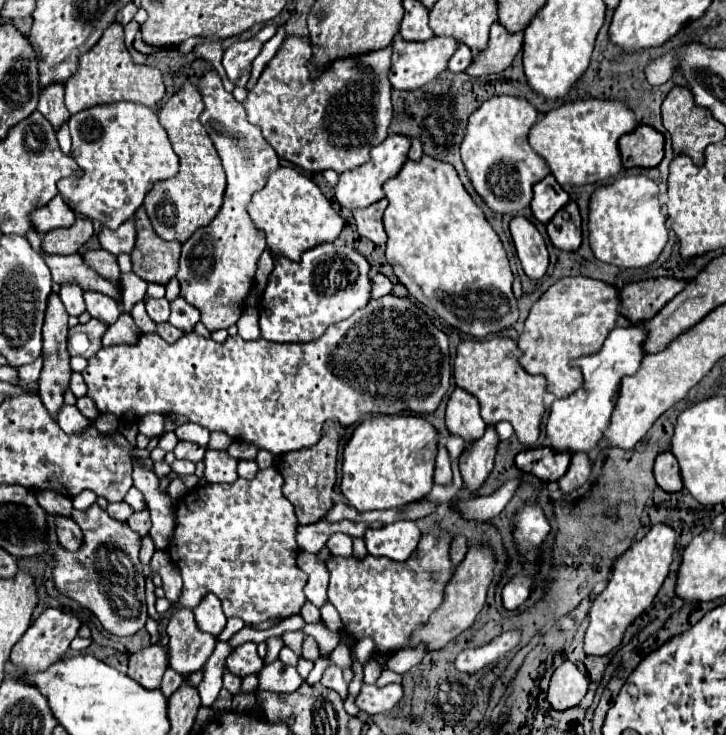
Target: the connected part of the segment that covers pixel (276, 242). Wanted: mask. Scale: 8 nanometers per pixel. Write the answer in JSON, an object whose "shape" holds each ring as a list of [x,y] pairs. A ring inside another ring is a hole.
{"shape":[[[281,166],[267,176],[265,186],[253,194],[249,214],[257,228],[265,232],[267,248],[273,256],[283,254],[291,260],[299,260],[305,250],[321,242],[333,242],[345,224],[343,218],[331,208],[331,202],[323,196],[319,186],[289,166]]]}

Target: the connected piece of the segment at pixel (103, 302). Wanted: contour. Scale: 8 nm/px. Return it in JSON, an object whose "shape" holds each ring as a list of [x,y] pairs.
{"shape":[[[83,292],[83,298],[85,298],[85,304],[87,304],[87,312],[89,312],[93,318],[97,318],[97,320],[109,324],[109,326],[111,326],[111,324],[119,318],[119,314],[121,314],[117,302],[115,302],[111,296],[105,296],[105,294],[101,294],[101,292]]]}

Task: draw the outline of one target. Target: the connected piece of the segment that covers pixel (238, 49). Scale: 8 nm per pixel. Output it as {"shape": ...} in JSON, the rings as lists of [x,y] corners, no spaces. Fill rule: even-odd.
{"shape":[[[265,24],[257,36],[245,40],[245,42],[235,42],[231,44],[225,54],[223,54],[223,68],[227,72],[227,76],[231,78],[233,86],[245,86],[245,82],[249,80],[249,72],[251,72],[251,62],[255,60],[255,56],[261,52],[263,44],[277,32],[277,26],[273,24]]]}

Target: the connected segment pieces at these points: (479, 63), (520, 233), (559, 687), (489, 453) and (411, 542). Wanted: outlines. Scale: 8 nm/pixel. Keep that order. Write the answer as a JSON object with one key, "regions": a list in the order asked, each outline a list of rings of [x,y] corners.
{"regions":[[[[495,22],[491,26],[491,38],[489,48],[479,52],[473,60],[473,64],[467,68],[467,74],[471,76],[489,76],[503,72],[509,68],[513,58],[523,46],[523,30],[521,32],[505,32],[505,26]]],[[[515,216],[511,220],[511,236],[525,274],[531,280],[543,278],[549,266],[549,252],[539,230],[527,218]]],[[[565,662],[551,676],[547,700],[555,710],[577,706],[581,698],[587,694],[588,683],[588,678],[579,671],[579,668],[572,669],[572,665]]],[[[493,424],[485,428],[481,440],[471,440],[465,444],[459,456],[459,470],[467,488],[477,490],[485,482],[485,478],[493,470],[497,444],[499,444],[499,436]]],[[[399,520],[397,524],[387,524],[383,528],[369,528],[363,536],[369,554],[387,556],[391,560],[403,562],[417,548],[421,530],[413,520]]]]}

